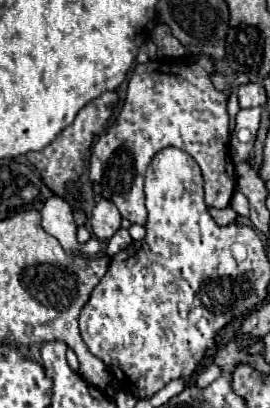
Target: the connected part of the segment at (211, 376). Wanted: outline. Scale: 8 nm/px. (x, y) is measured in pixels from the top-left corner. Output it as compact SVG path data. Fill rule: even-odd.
M209 364L209 366L207 366L207 370L205 370L201 376L197 376L197 380L195 380L195 386L199 386L199 388L205 388L205 386L209 386L211 382L215 382L219 376L221 376L221 370L219 370L219 366L217 366L217 364Z

